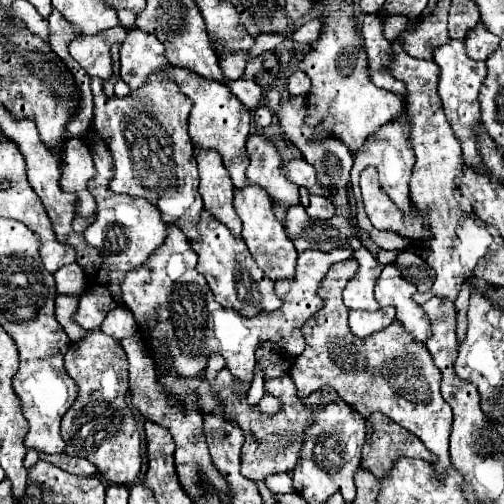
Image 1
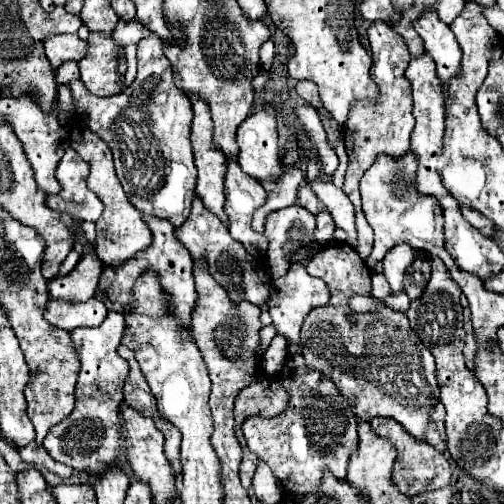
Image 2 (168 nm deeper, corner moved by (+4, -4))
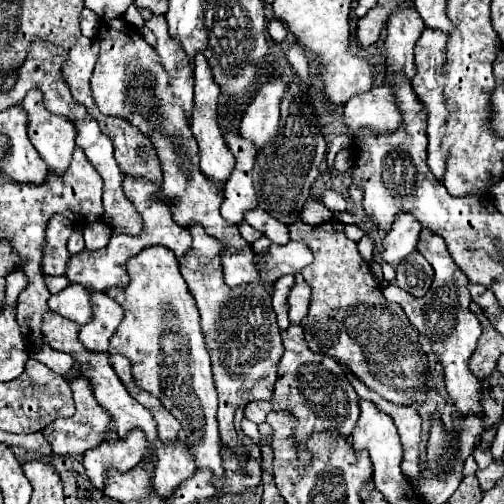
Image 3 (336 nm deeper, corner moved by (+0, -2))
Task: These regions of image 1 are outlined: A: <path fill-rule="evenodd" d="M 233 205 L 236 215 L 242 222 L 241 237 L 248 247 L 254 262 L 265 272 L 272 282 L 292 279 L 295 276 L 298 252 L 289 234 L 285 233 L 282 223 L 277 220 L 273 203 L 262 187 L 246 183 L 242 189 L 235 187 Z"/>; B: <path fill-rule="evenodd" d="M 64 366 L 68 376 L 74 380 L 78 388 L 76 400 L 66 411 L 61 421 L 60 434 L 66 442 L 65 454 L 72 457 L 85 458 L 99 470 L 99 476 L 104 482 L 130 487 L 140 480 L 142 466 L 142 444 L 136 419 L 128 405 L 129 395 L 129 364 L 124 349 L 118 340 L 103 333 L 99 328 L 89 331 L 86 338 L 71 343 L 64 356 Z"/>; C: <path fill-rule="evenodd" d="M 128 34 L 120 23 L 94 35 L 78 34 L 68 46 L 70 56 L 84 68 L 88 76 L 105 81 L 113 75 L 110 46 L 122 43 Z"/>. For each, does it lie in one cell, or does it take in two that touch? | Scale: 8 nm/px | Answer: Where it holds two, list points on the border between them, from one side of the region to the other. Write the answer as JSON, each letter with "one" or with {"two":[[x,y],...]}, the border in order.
{"A":"one","B":"one","C":"one"}

